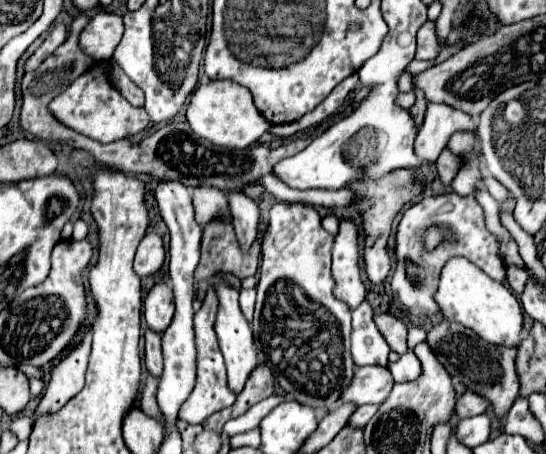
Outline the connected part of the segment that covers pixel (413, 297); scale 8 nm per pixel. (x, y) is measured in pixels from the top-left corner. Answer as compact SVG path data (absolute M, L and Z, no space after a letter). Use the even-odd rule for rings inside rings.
M455 192L441 194L441 196L431 196L423 198L421 202L413 204L403 212L403 218L399 222L397 234L395 234L397 246L397 262L393 268L391 276L391 288L397 304L401 304L403 310L407 310L413 316L427 318L439 312L439 306L433 300L433 294L437 290L437 278L447 262L447 258L453 256L465 256L473 264L477 264L481 270L485 270L493 280L505 280L505 264L499 256L499 244L493 234L487 232L485 218L483 218L483 208L479 208L479 202L475 196L459 196ZM437 224L443 234L449 234L449 238L443 240L441 246L427 250L423 244L423 232Z

